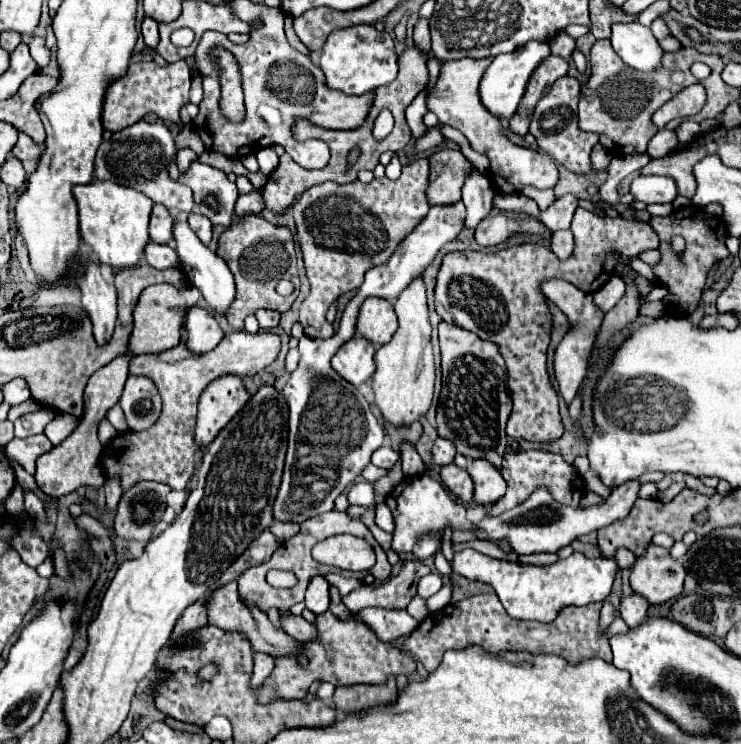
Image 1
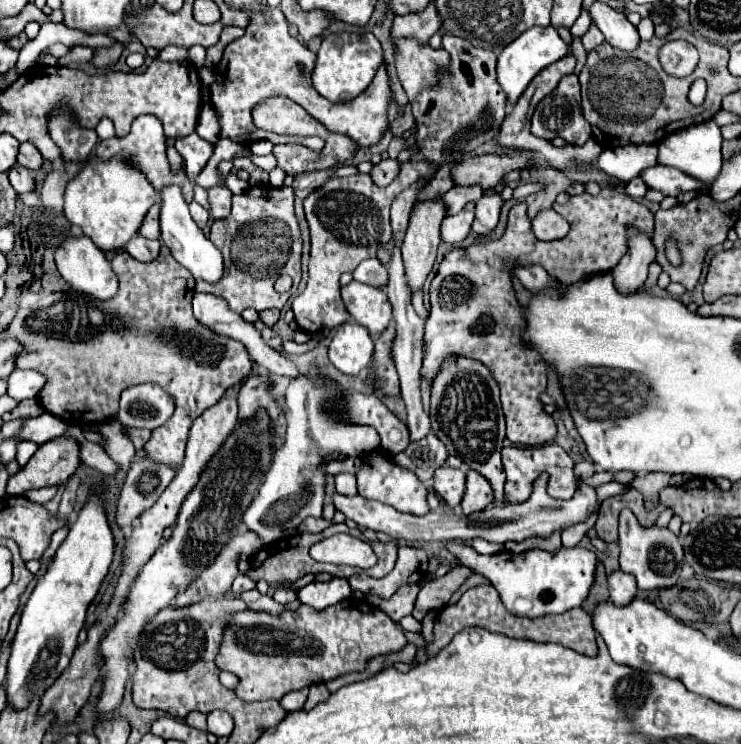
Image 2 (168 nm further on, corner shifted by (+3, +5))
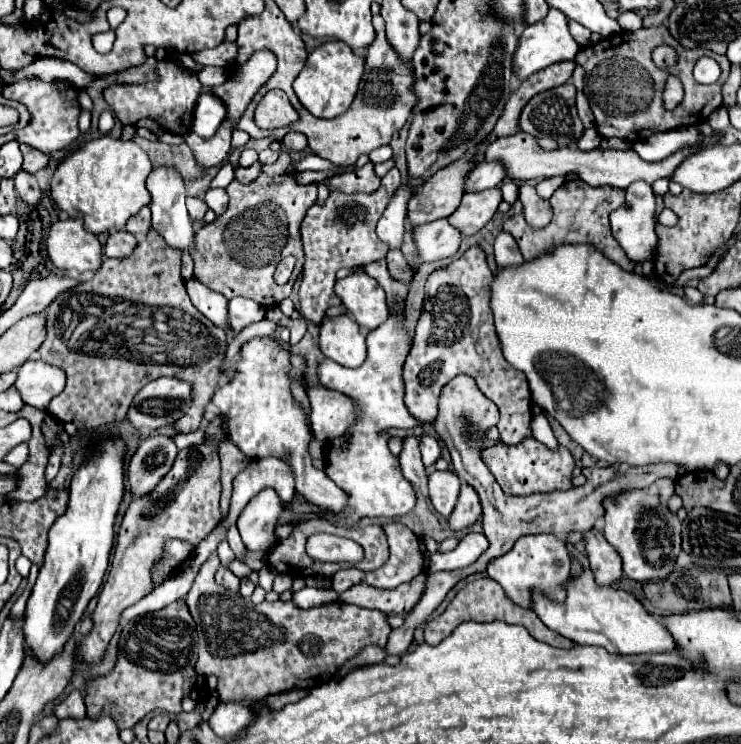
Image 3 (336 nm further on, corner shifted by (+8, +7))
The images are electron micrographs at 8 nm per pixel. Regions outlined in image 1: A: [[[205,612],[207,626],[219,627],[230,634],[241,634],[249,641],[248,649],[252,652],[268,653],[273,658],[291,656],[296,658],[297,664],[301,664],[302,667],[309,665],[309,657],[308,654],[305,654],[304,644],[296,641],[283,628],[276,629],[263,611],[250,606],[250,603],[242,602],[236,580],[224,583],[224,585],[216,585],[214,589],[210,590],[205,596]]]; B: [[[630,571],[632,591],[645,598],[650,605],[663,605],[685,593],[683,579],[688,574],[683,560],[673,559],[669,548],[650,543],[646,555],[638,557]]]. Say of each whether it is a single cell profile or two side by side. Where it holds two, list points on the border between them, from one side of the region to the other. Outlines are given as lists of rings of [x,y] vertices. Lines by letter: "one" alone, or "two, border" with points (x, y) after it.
A: one
B: one

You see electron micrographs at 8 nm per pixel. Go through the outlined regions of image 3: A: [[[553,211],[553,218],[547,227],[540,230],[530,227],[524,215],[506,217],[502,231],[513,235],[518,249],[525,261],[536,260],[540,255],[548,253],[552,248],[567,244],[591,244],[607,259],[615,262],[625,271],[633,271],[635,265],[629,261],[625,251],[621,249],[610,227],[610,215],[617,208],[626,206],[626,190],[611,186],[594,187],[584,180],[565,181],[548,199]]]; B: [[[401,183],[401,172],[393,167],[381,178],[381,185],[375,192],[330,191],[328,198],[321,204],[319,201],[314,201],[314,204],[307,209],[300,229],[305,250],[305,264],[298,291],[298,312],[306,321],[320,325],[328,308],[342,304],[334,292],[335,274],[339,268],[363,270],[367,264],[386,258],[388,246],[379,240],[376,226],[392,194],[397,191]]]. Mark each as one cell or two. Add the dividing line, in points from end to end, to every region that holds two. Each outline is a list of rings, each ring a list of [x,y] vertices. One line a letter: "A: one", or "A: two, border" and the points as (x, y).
A: one
B: one

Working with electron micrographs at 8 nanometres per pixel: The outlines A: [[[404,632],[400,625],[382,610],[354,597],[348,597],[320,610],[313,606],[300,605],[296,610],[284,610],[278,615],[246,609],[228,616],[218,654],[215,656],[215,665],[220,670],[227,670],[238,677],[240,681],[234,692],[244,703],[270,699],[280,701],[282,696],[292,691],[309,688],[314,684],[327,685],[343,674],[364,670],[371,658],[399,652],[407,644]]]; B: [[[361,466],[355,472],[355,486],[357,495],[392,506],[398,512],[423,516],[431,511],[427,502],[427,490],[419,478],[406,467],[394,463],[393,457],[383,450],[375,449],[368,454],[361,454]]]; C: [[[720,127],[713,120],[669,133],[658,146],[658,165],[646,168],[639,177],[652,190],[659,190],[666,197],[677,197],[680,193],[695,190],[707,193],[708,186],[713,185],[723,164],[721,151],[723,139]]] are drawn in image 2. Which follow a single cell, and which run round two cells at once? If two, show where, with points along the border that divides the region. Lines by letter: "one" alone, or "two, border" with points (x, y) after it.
A: one
B: one
C: two, border (658, 164), (672, 165), (696, 177), (704, 185), (699, 192)

